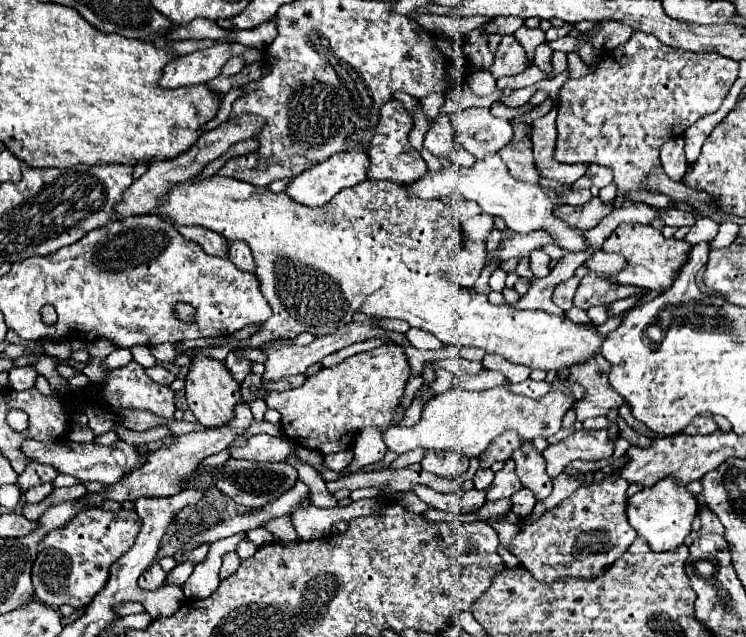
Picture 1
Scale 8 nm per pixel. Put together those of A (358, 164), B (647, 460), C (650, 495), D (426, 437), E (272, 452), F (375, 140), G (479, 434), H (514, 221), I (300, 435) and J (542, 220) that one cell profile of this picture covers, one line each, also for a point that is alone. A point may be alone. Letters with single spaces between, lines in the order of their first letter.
A
B
C
D G
E
F
H J
I

